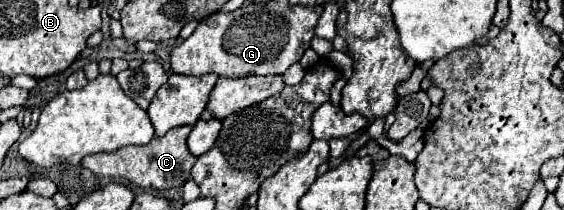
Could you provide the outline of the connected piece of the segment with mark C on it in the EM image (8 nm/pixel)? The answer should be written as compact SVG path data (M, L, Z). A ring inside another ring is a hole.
M191 125L175 127L165 137L153 137L151 143L141 147L123 147L115 153L101 153L83 159L83 167L93 171L97 177L111 177L111 179L127 179L129 183L153 191L163 193L173 187L181 187L185 181L191 179L191 169L195 165L195 155L187 149L187 137L191 133Z

